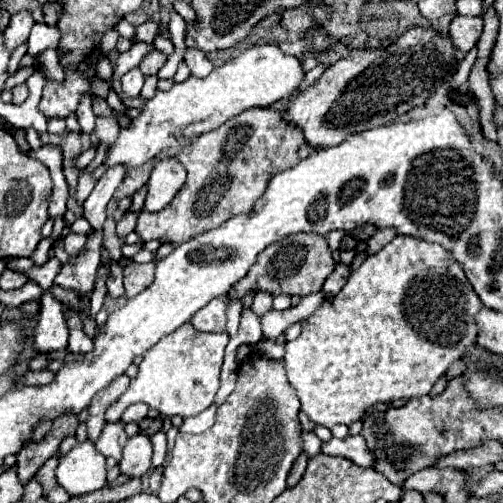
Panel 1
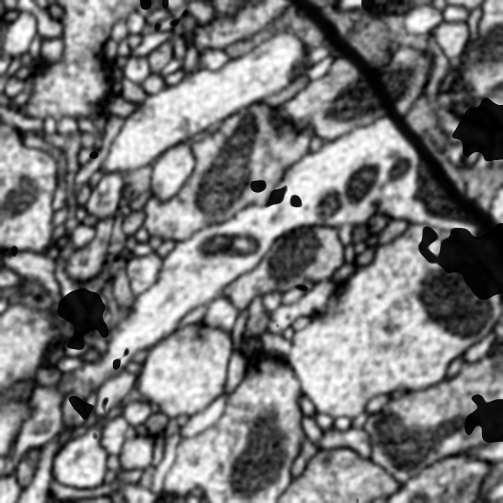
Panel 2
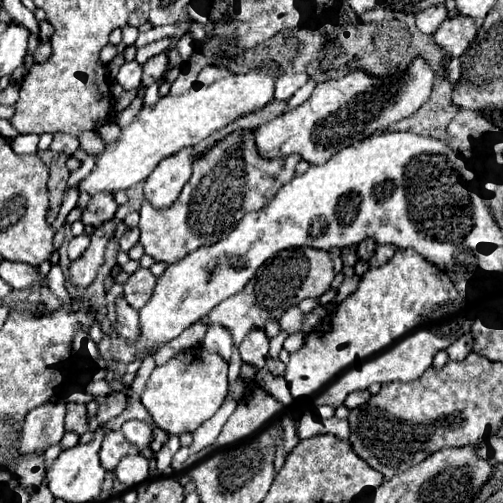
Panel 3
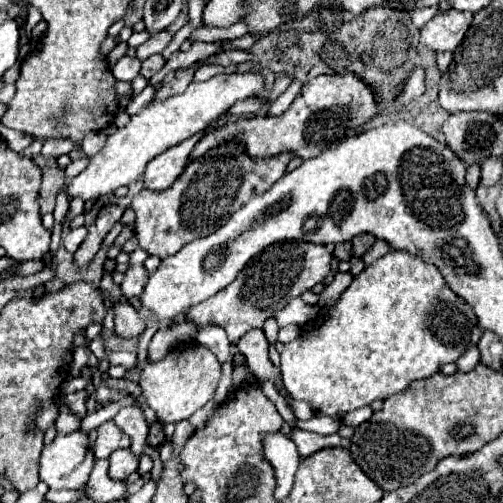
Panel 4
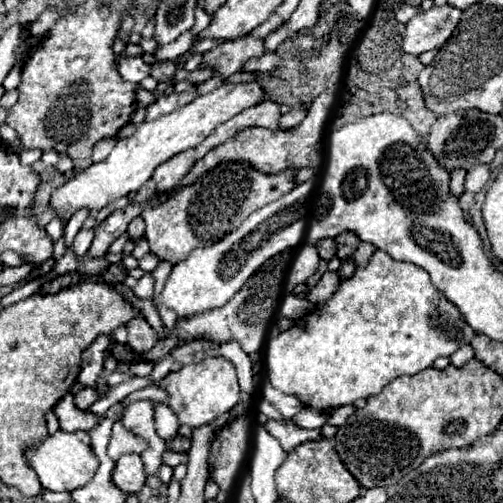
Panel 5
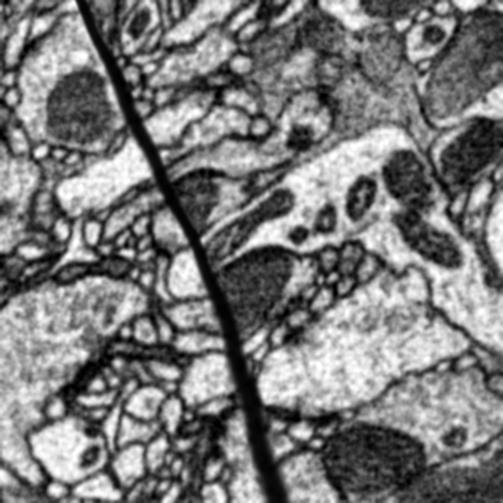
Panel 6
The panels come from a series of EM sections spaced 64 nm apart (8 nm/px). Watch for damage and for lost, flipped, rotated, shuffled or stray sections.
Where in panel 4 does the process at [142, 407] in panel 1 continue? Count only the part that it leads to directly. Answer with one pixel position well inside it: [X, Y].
[131, 420]

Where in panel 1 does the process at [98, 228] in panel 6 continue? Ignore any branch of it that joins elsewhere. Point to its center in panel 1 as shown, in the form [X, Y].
[74, 243]

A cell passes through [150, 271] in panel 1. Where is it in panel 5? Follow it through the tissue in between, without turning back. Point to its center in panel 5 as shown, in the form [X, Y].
[144, 289]

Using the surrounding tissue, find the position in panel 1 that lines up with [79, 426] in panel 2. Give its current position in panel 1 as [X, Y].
[74, 430]

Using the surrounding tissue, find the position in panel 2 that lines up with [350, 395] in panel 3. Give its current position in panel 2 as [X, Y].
[366, 402]

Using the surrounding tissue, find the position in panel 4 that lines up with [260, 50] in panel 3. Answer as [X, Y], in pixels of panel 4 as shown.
[257, 44]

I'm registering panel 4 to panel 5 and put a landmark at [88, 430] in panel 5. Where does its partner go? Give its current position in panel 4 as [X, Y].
[81, 428]

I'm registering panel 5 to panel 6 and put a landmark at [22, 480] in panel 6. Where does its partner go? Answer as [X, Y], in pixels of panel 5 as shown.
[13, 486]

